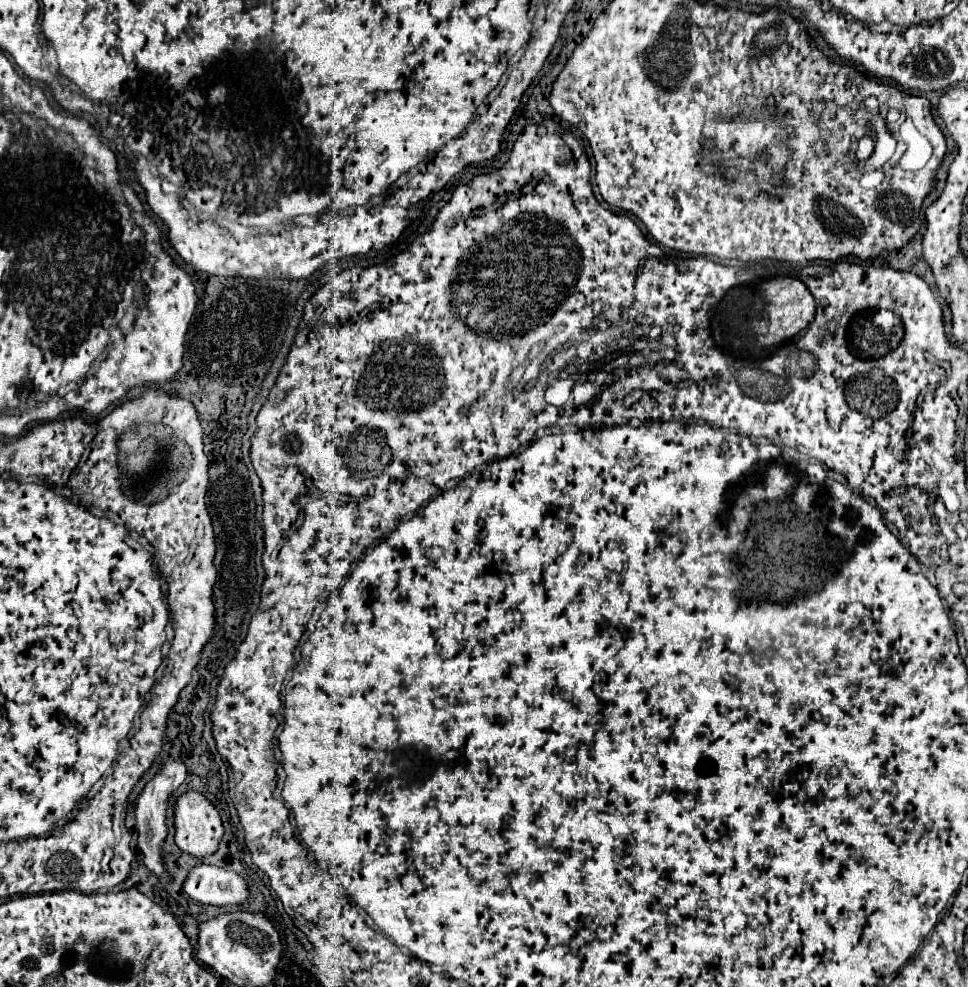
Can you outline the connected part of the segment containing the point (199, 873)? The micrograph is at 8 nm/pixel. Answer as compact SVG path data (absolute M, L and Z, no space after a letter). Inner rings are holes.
M212 864L194 866L184 882L184 892L196 902L214 906L242 904L250 898L244 878Z

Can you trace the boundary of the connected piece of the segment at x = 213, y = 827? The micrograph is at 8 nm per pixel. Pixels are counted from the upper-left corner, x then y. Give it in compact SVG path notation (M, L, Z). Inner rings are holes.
M196 790L184 792L174 804L176 846L198 858L216 852L224 834L218 810Z

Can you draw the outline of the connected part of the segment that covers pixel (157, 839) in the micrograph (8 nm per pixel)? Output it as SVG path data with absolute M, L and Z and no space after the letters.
M166 758L162 762L162 770L158 770L154 774L154 778L144 786L144 790L140 792L138 800L136 800L136 832L138 832L138 848L144 854L144 864L160 878L160 880L168 880L166 872L164 872L164 864L160 864L160 846L166 838L166 804L168 798L172 796L172 792L184 782L186 778L186 766L180 760L174 758Z

